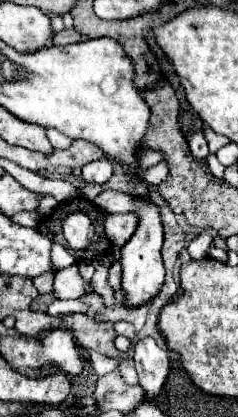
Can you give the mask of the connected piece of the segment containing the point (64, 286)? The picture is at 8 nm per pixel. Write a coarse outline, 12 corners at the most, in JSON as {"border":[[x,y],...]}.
{"border":[[76,266],[54,278],[54,298],[78,298],[90,288]]}

